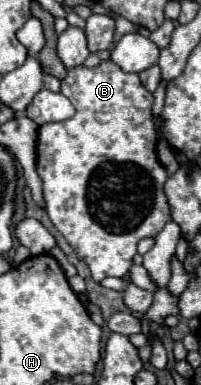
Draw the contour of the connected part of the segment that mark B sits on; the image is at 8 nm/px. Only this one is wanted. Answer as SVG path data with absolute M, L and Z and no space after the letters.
M111 59L101 61L95 67L81 67L79 65L79 67L67 69L67 77L61 81L61 93L72 102L76 108L76 113L71 119L67 119L67 121L61 121L61 123L55 123L55 125L41 125L39 127L37 173L39 173L41 181L43 181L43 199L45 199L45 211L47 211L49 219L61 231L61 235L69 241L69 245L77 251L77 255L89 265L93 281L101 283L105 279L105 275L125 275L127 271L121 273L121 267L131 267L133 265L133 255L137 253L137 241L141 241L145 237L157 237L161 233L161 229L165 227L165 223L171 219L167 197L163 193L163 183L165 183L165 179L169 175L163 169L163 165L157 161L157 153L155 153L157 131L155 131L153 115L151 115L153 95L141 85L137 73L125 73L125 71L121 71Z

